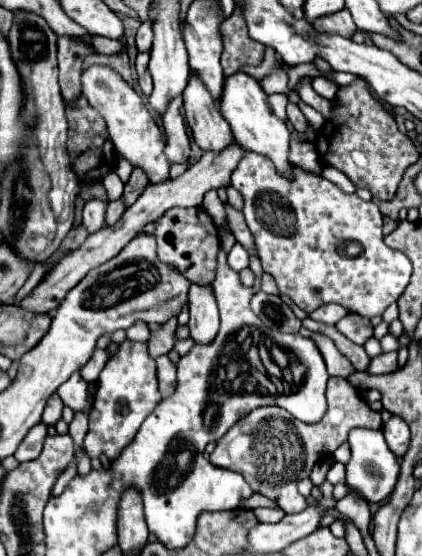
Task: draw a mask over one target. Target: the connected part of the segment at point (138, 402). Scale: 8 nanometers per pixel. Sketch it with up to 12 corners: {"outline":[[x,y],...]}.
{"outline":[[124,340],[98,378],[88,458],[116,460],[160,404],[146,342]]}

